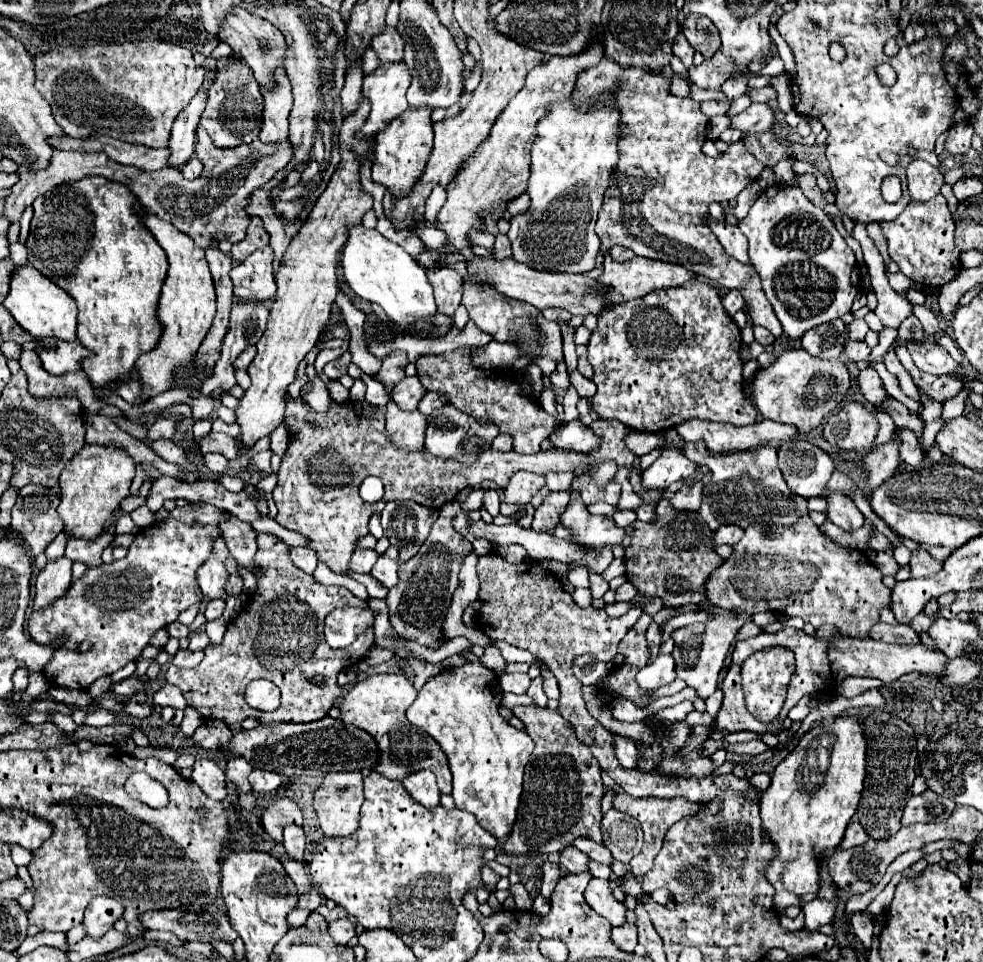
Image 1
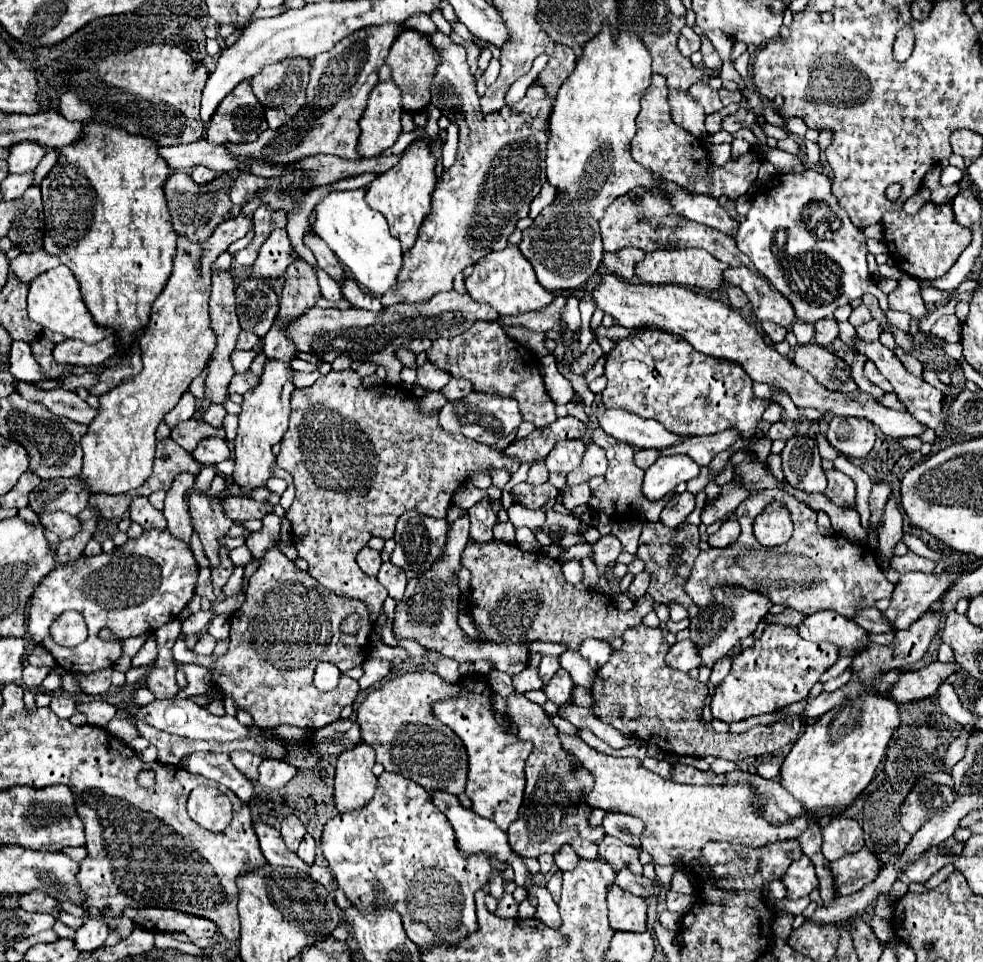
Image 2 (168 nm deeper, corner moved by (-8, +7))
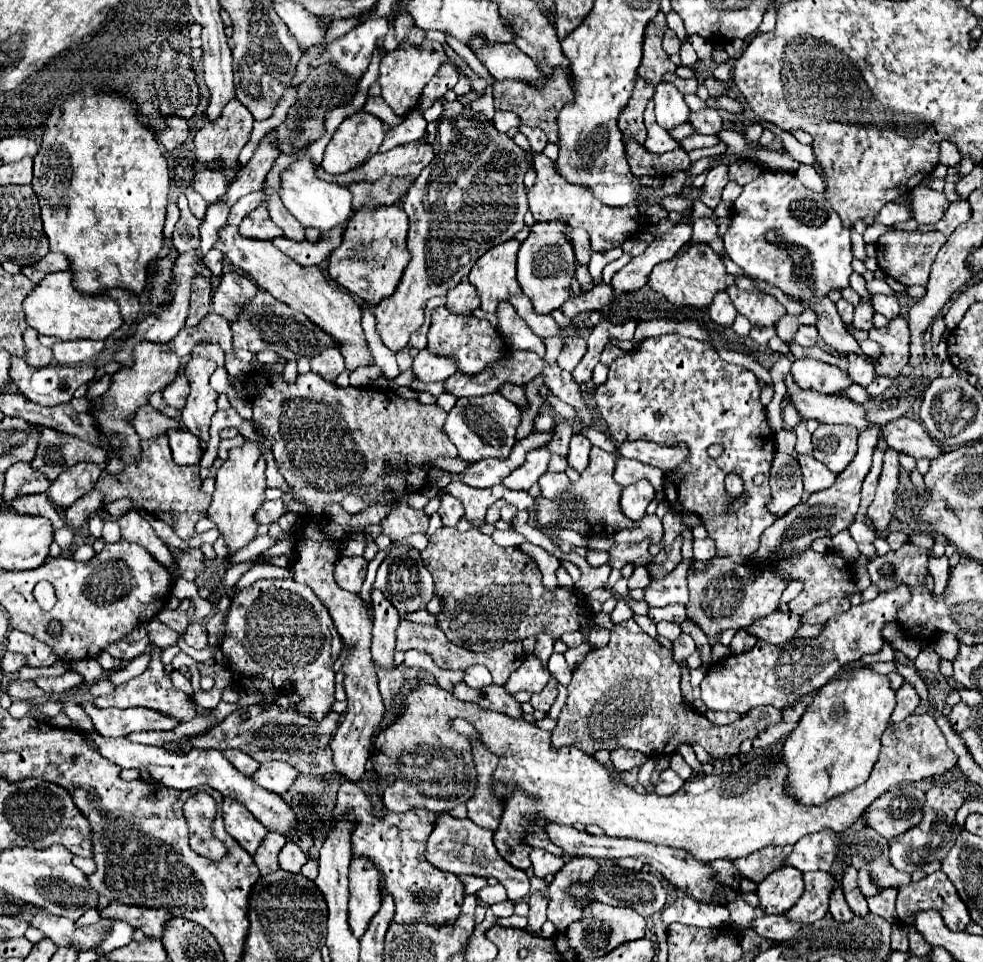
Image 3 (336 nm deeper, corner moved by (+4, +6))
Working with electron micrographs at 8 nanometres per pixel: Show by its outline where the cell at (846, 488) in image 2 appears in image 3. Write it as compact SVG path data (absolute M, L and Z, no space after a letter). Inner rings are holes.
M798 455L796 459L800 463L802 477L804 477L804 489L808 493L828 489L828 485L832 485L832 481L836 481L836 475L824 463L816 461L812 455Z

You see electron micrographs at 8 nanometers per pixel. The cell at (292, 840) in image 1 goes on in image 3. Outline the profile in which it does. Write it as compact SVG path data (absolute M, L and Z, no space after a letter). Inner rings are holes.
M288 841L288 843L282 847L280 855L278 855L278 865L280 865L280 869L290 871L290 873L300 873L302 865L304 865L306 861L308 861L308 855L306 855L296 843L292 843L292 841Z

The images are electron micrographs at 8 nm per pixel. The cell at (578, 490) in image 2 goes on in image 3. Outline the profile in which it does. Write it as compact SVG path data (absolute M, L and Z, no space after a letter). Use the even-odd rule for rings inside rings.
M546 471L540 479L538 479L538 485L540 485L540 493L548 499L554 499L558 497L566 487L568 487L568 477L566 473L550 473Z

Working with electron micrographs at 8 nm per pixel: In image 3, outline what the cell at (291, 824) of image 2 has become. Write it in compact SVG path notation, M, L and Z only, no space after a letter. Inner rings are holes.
M268 833L254 853L254 863L260 869L260 875L268 875L278 869L278 851L284 847L286 837L280 837L280 833Z

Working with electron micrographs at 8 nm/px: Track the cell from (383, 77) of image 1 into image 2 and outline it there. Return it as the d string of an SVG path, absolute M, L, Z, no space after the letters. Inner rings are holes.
M394 80L378 82L370 92L368 106L360 118L360 140L358 152L362 158L374 158L382 150L390 148L400 128L402 114L402 90Z

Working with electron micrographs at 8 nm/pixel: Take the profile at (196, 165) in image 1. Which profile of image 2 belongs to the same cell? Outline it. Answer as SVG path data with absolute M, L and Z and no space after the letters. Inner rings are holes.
M194 166L192 168L192 180L196 182L196 184L206 184L206 182L210 182L210 180L214 180L218 174L214 172L214 170L210 170L208 166Z

